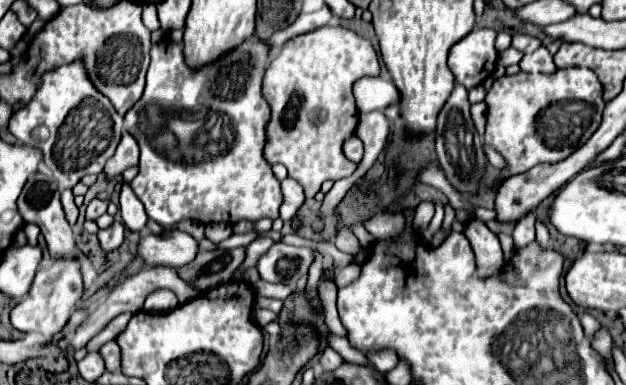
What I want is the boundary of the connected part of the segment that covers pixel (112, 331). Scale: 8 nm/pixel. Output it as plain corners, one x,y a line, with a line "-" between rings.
122,314
122,316
116,316
96,338
92,338
90,340
90,344
88,344
88,352
96,352
102,344
106,344
108,340
114,340
124,328
126,328
126,324
128,324
128,320
130,320
130,316
132,314

